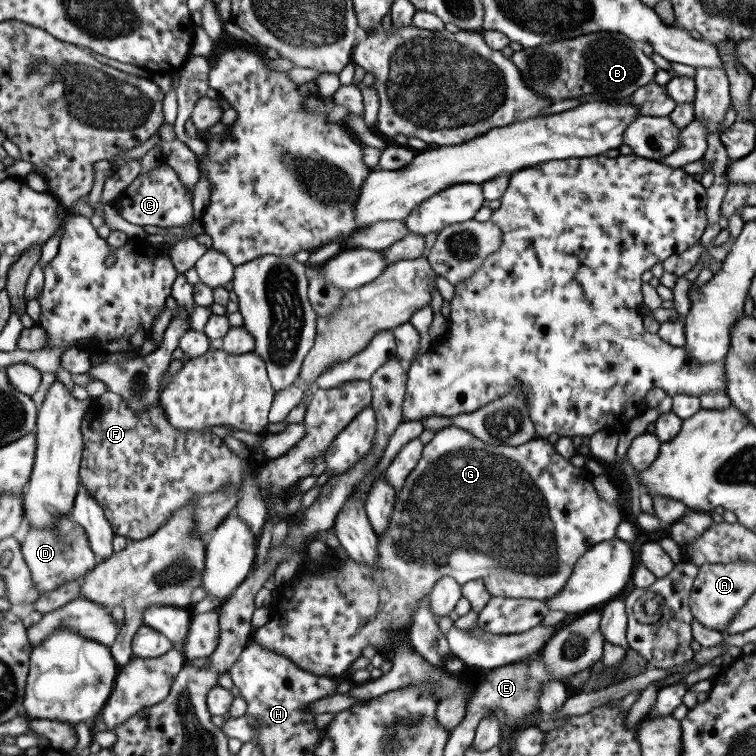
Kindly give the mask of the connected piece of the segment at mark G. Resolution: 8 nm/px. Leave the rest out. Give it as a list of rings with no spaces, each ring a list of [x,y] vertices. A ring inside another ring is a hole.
[[[448,425],[434,432],[431,441],[423,445],[415,468],[404,479],[403,487],[396,492],[390,524],[387,524],[383,534],[377,536],[377,562],[373,566],[363,566],[351,558],[343,560],[337,557],[329,565],[321,564],[321,562],[313,563],[315,570],[305,572],[299,580],[294,580],[291,584],[286,582],[276,588],[276,600],[275,602],[271,601],[268,606],[270,617],[265,624],[253,630],[251,639],[261,645],[261,648],[289,657],[289,660],[293,661],[300,669],[305,669],[317,676],[339,677],[346,676],[352,667],[352,662],[361,655],[363,647],[369,645],[375,647],[377,651],[391,650],[393,637],[399,633],[406,634],[407,627],[411,623],[411,613],[417,607],[417,601],[423,595],[429,594],[433,584],[443,576],[451,576],[460,586],[469,580],[480,579],[487,593],[505,598],[533,600],[553,598],[557,592],[561,591],[561,588],[565,587],[577,559],[593,545],[613,539],[615,528],[622,522],[616,506],[608,504],[597,496],[597,491],[592,484],[594,478],[594,475],[584,466],[575,468],[568,459],[557,454],[553,445],[544,438],[530,439],[518,446],[492,446],[478,440],[467,430]]]

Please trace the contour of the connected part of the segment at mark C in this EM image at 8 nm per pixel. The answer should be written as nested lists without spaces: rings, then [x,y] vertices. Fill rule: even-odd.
[[[164,161],[152,170],[138,174],[115,198],[115,208],[122,218],[137,226],[183,226],[193,222],[191,190],[185,188],[177,174]]]

